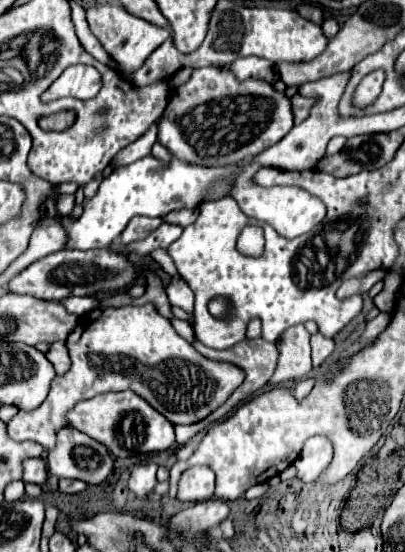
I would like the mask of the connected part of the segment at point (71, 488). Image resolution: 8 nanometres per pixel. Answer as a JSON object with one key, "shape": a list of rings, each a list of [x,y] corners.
{"shape":[[[59,479],[59,491],[65,495],[75,495],[81,493],[83,489],[87,489],[87,485],[83,481],[69,481],[69,479]]]}

